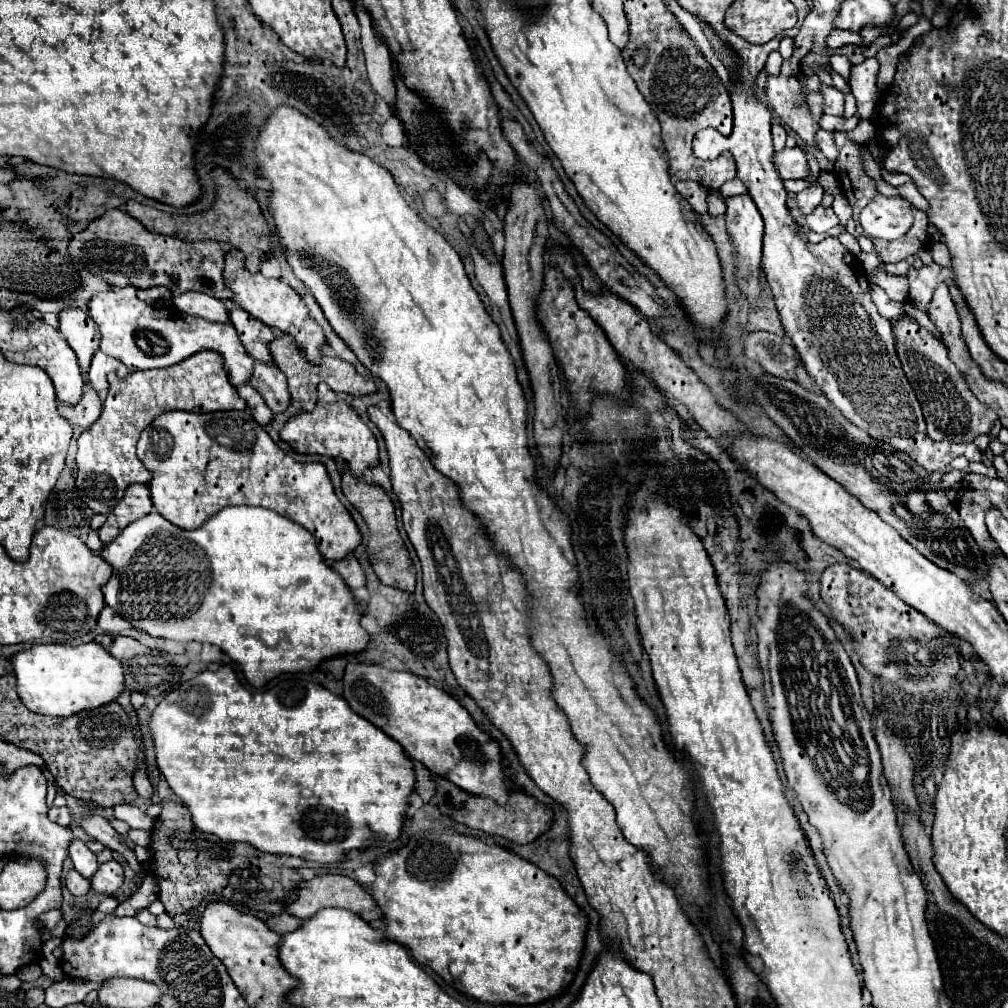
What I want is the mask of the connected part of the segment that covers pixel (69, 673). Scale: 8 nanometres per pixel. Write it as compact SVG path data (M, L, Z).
M40 643L18 651L12 657L12 673L16 677L16 691L20 701L34 713L50 717L68 717L82 709L92 709L114 701L124 689L122 663L114 659L98 643L66 645Z

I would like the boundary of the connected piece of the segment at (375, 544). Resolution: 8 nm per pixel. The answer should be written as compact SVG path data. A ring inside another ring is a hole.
M342 473L342 493L358 509L358 513L364 517L364 521L368 525L368 531L372 535L368 539L368 555L370 555L370 563L372 563L378 579L386 585L412 591L412 587L416 583L416 569L412 567L410 553L404 547L404 541L396 529L394 505L388 499L388 495L384 493L384 489L380 485L370 485L370 483L362 481L360 477L354 477L352 473Z

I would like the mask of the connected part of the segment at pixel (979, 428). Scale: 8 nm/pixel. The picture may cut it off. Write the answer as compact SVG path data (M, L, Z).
M908 315L900 317L894 325L894 337L902 369L922 405L922 413L928 425L928 437L934 441L972 443L980 435L990 435L998 421L996 411L978 401L978 397L968 387L964 375L948 357L946 345L938 341L930 331L922 329Z

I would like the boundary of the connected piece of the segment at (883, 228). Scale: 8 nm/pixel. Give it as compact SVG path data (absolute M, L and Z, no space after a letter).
M874 197L860 213L860 225L868 237L898 239L912 225L910 203L902 197Z

